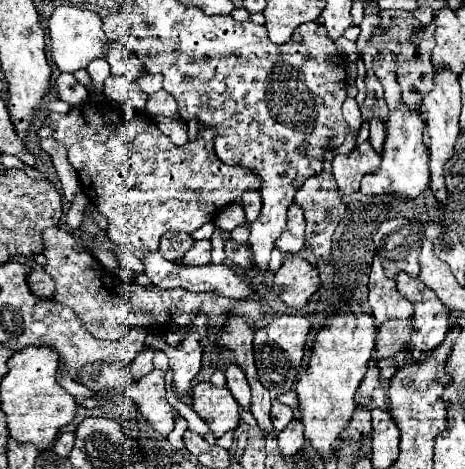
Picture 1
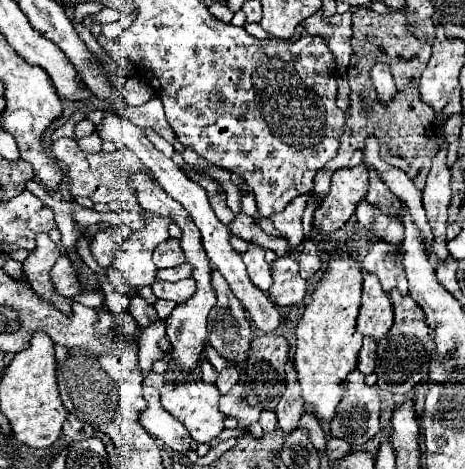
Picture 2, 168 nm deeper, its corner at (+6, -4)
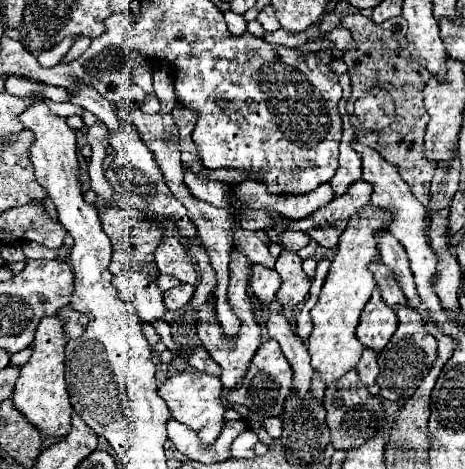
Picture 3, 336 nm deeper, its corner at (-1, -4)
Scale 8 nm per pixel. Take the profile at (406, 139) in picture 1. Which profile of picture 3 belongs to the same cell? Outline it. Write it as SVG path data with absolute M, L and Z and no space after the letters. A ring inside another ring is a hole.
M380 232L380 234L376 234L376 238L378 238L378 248L380 248L382 262L396 276L404 296L408 298L408 306L424 312L426 308L424 308L424 304L418 298L416 284L412 280L412 270L410 270L410 264L408 264L408 256L406 256L402 244L390 232Z

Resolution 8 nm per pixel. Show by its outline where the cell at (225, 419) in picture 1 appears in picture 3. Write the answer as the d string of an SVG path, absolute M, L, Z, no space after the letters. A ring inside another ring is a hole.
M180 372L176 376L170 376L158 390L158 394L166 400L170 408L170 416L192 428L204 444L214 444L218 438L222 426L224 426L224 404L222 404L222 390L224 386L220 384L218 376L210 374L200 374L200 372Z

